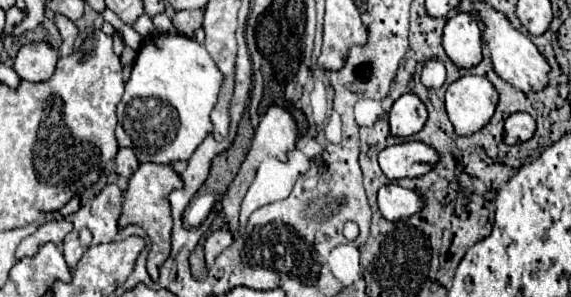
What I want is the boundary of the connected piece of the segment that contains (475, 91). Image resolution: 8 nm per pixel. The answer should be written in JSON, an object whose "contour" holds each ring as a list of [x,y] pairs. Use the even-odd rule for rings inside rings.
{"contour":[[[465,74],[445,90],[445,108],[457,136],[471,136],[481,130],[497,106],[497,90],[489,80]]]}

